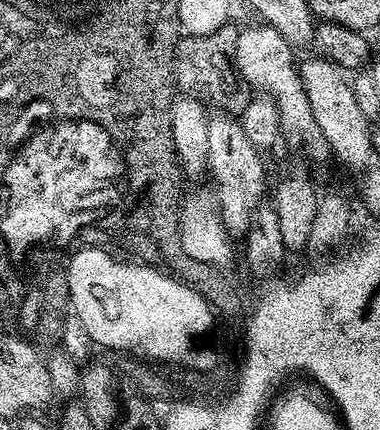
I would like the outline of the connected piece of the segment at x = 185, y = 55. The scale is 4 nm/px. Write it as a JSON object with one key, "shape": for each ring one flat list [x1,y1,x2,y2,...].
{"shape":[[227,23,206,36,182,35,177,41,175,84,186,97,202,102,214,100,221,107,218,109,229,114,241,114,245,109,247,96,241,93,239,73,234,67,238,29,233,27,232,23]]}

